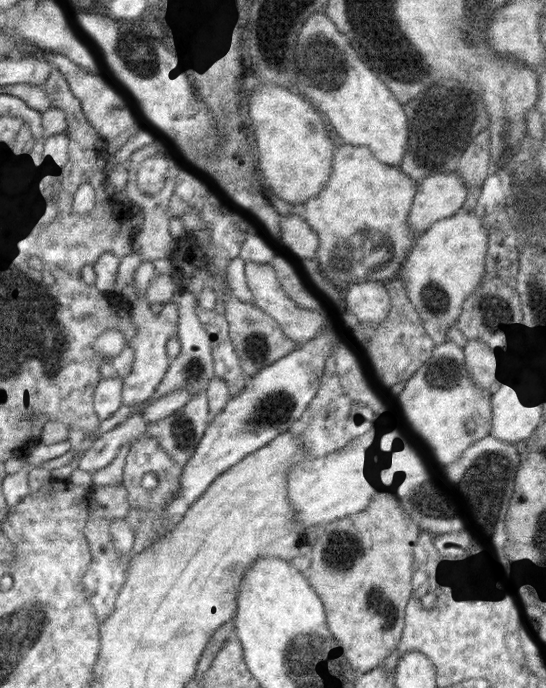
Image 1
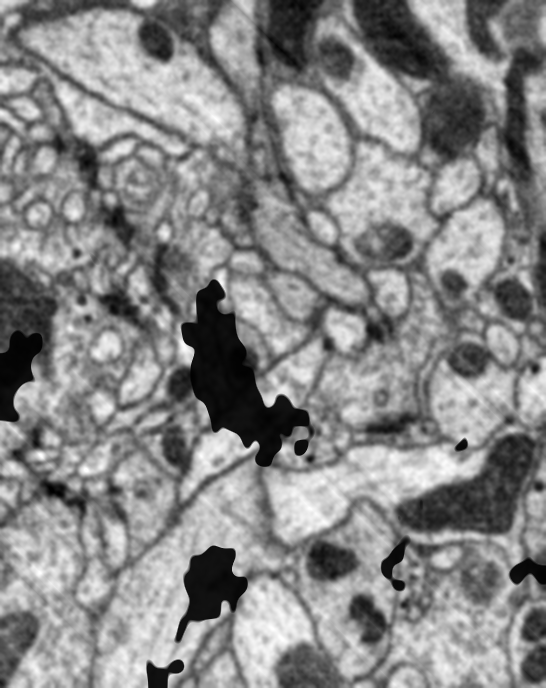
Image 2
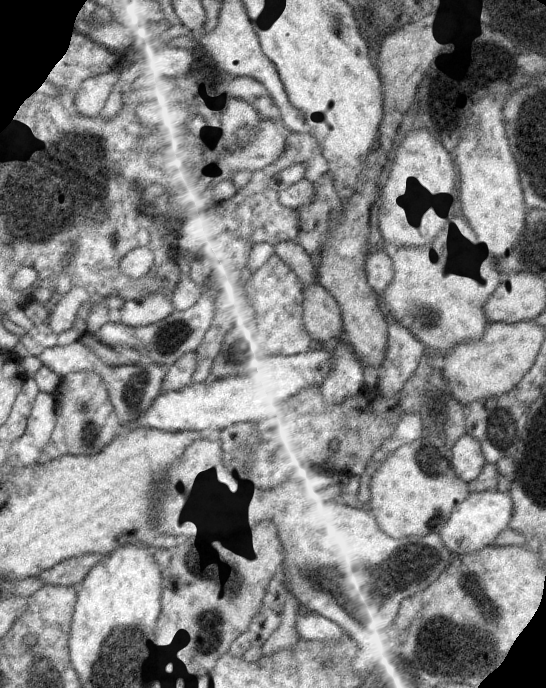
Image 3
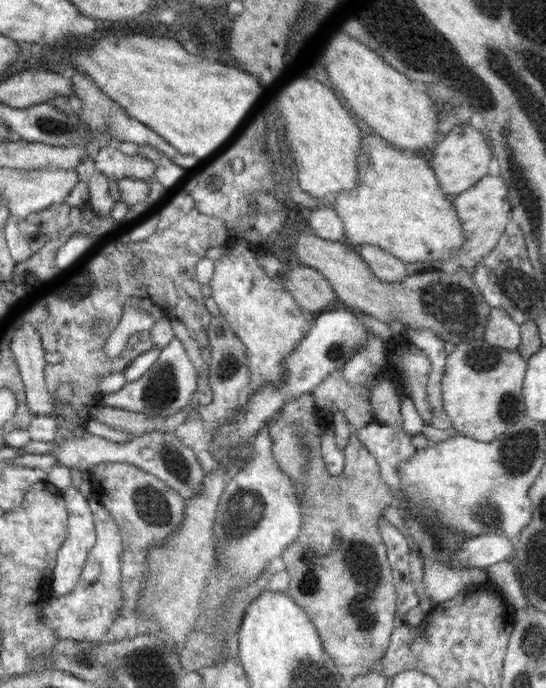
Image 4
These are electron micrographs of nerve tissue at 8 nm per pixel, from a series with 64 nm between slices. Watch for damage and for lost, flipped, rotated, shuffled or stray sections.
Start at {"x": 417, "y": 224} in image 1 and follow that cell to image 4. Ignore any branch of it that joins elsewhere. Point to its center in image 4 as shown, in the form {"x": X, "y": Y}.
{"x": 460, "y": 161}

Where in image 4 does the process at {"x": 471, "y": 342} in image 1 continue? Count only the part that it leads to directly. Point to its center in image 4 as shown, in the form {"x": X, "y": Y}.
{"x": 501, "y": 331}

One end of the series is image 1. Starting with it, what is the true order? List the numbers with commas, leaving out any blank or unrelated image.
1, 2, 3, 4

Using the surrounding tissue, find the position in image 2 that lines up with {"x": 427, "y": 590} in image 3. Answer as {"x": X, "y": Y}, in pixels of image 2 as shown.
{"x": 540, "y": 473}

